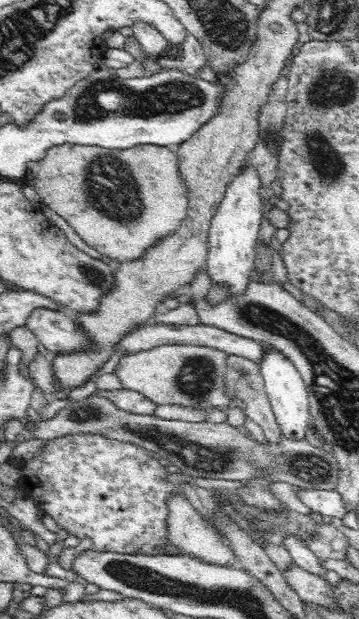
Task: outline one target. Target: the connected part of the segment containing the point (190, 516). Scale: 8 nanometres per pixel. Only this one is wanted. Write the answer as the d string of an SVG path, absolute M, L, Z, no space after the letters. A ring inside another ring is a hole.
M173 494L168 503L167 536L169 544L185 555L196 557L212 564L236 566L237 555L230 546L203 520L203 516L189 503L184 494Z

